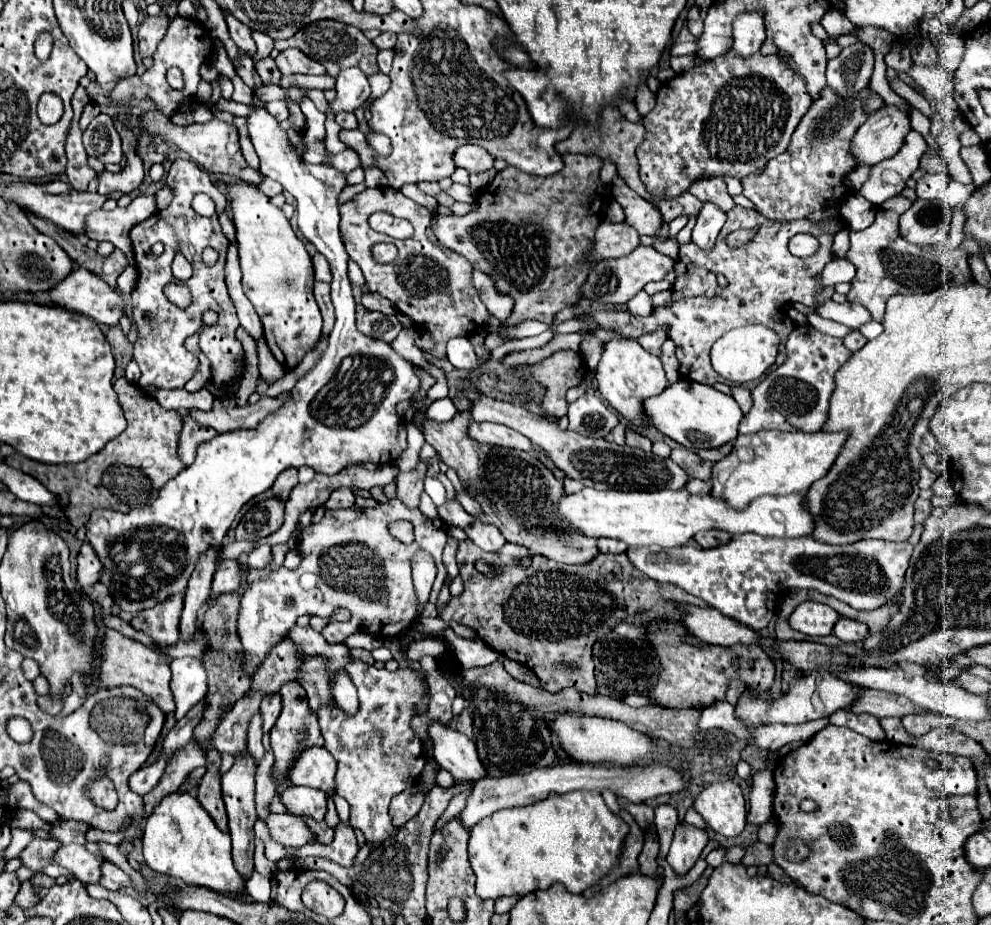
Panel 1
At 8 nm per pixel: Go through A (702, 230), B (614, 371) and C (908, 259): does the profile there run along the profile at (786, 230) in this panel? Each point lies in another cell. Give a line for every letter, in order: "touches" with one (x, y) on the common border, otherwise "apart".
A: touches (716, 237)
B: touches (630, 336)
C: touches (862, 306)

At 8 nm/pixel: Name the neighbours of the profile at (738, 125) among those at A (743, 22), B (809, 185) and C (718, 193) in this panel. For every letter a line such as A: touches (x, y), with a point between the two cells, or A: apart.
A: touches (743, 56)
B: touches (786, 147)
C: touches (704, 177)

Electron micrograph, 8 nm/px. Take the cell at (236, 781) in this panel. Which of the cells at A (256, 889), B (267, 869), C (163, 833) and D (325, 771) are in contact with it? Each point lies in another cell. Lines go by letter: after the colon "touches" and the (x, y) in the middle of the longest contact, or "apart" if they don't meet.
A: touches (250, 876)
B: touches (253, 855)
C: touches (232, 859)
D: apart

